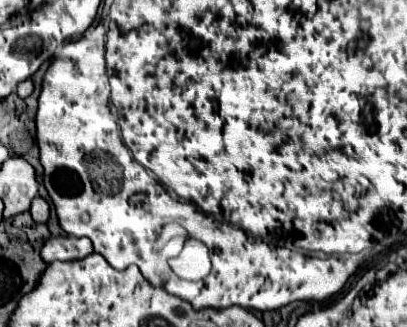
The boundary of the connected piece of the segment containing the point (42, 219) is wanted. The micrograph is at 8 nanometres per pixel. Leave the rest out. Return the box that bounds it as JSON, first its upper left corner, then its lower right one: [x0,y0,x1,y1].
[30,197,50,223]

